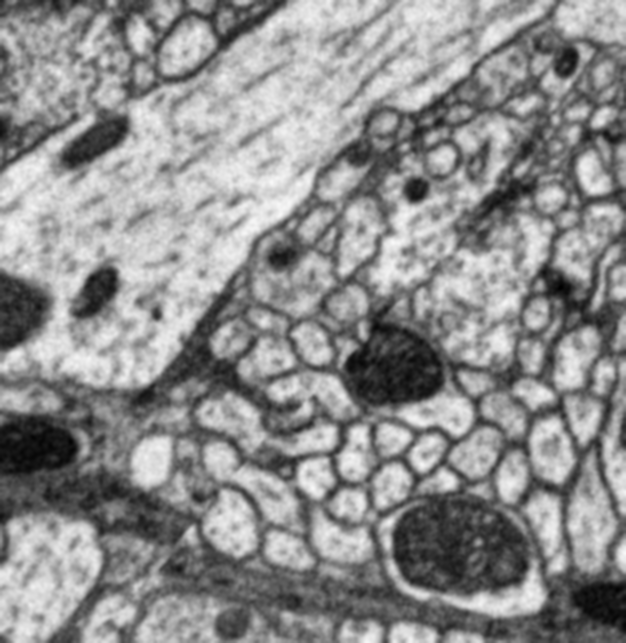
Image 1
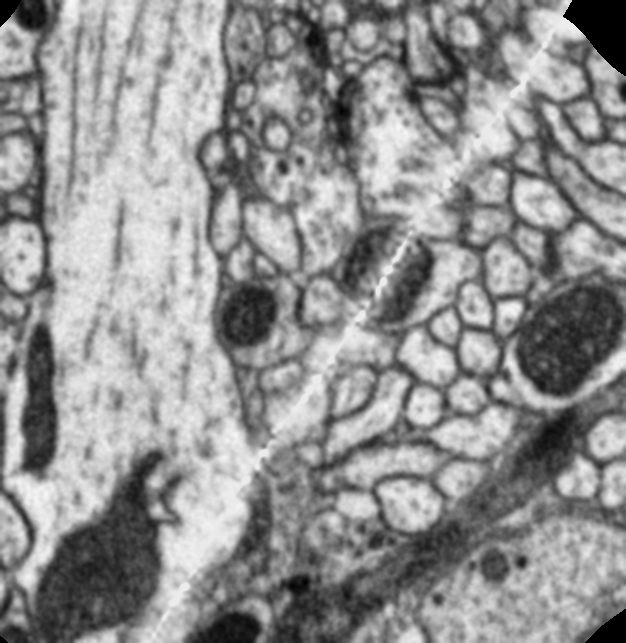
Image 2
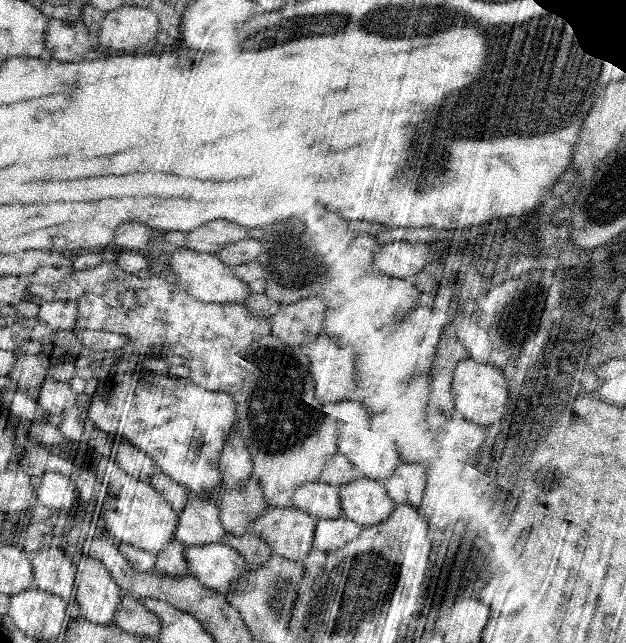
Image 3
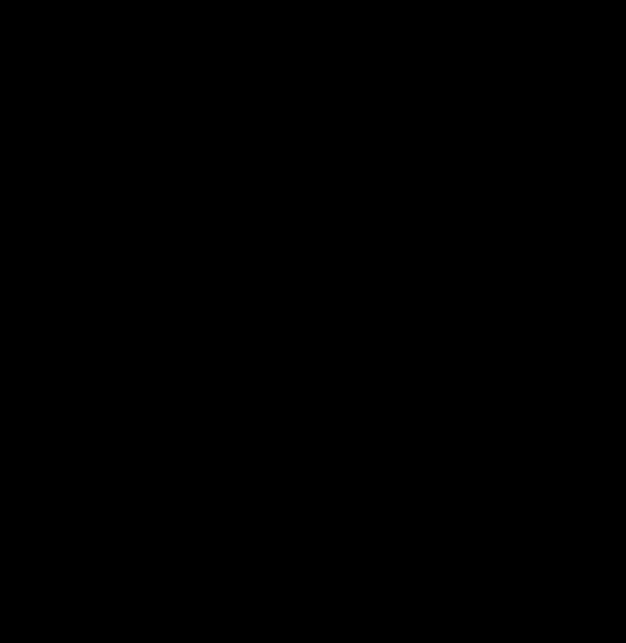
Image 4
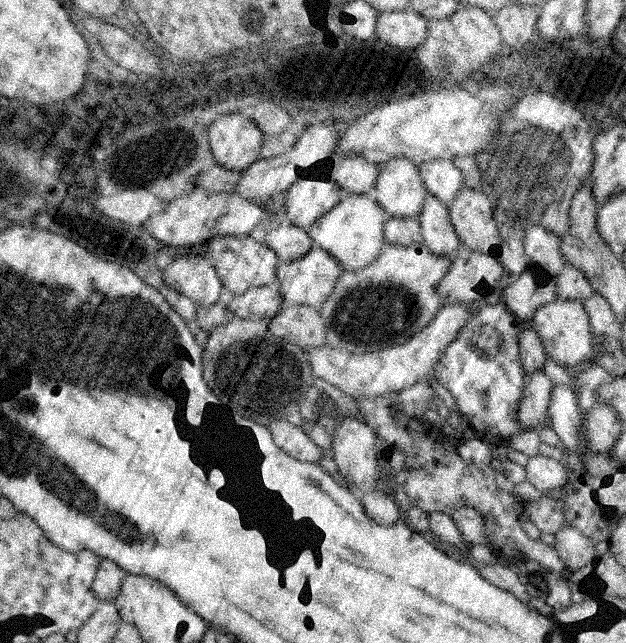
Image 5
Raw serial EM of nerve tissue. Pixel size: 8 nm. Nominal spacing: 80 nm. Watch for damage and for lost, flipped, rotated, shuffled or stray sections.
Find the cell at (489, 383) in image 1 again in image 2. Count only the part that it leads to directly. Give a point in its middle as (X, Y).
(445, 224)

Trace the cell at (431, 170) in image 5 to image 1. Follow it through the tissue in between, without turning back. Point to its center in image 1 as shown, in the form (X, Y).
(442, 481)

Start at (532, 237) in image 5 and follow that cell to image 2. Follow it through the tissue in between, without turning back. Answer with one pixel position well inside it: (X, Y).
(536, 202)

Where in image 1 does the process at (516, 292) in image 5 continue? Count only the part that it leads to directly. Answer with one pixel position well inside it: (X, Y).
(534, 394)

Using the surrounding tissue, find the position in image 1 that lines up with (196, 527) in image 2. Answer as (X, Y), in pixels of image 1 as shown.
(83, 345)

